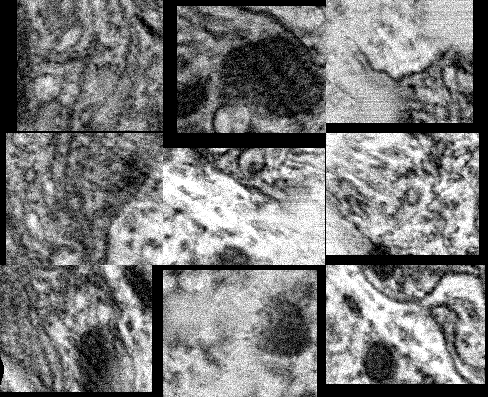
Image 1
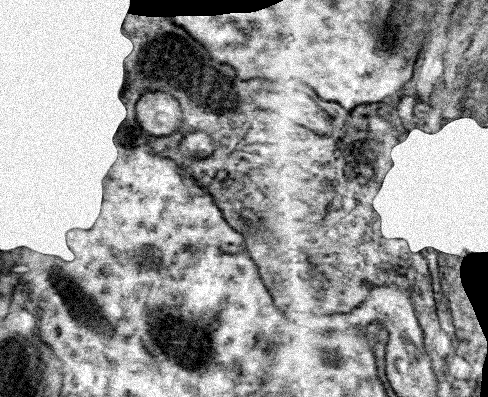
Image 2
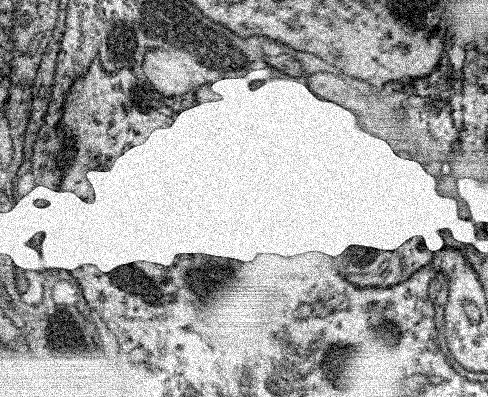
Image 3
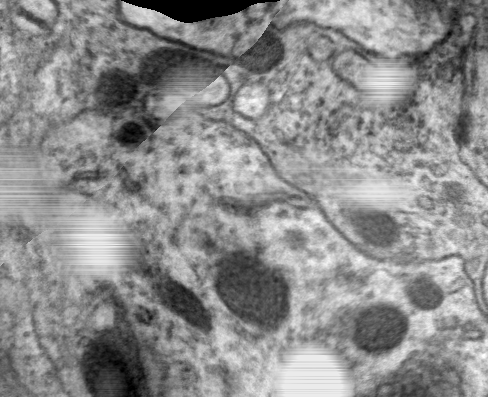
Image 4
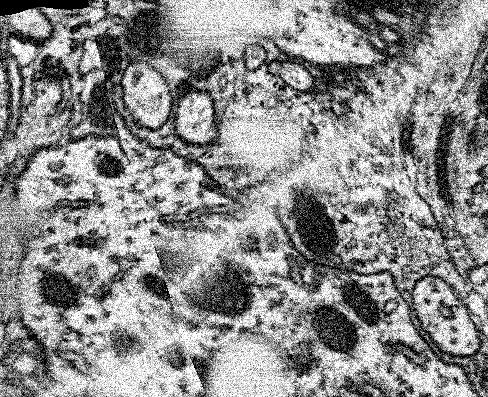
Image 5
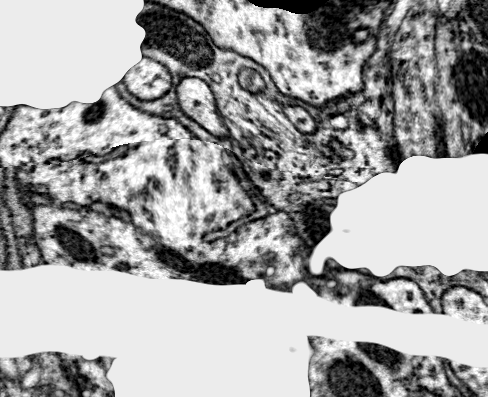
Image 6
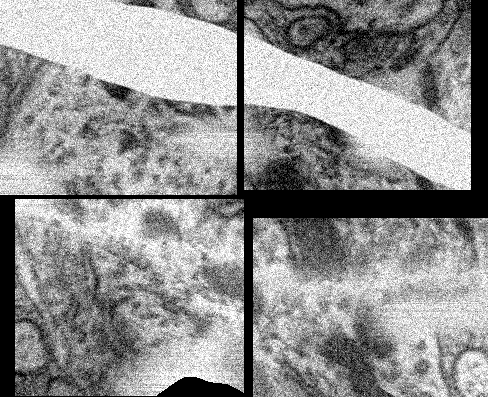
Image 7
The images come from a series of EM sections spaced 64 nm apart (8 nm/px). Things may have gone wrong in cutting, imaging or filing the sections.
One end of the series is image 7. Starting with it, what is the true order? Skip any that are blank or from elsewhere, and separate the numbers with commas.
7, 6, 5, 4, 3, 2, 1

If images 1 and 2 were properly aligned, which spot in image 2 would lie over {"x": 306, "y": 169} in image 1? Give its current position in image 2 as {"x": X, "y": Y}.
{"x": 254, "y": 160}

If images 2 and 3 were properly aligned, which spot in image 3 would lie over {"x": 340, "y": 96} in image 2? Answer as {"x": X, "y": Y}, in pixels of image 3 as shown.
{"x": 368, "y": 73}

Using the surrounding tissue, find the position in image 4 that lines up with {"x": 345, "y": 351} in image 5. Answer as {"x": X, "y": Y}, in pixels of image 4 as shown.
{"x": 388, "y": 345}

